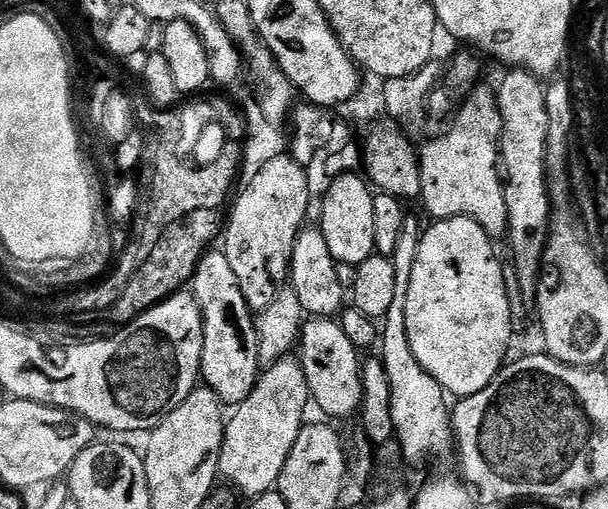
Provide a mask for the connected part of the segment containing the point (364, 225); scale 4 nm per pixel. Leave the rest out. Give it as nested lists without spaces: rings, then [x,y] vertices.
[[[361,173],[339,174],[327,188],[322,198],[322,223],[320,229],[328,242],[335,262],[358,267],[362,262],[375,257],[374,252],[374,195],[369,181]]]

